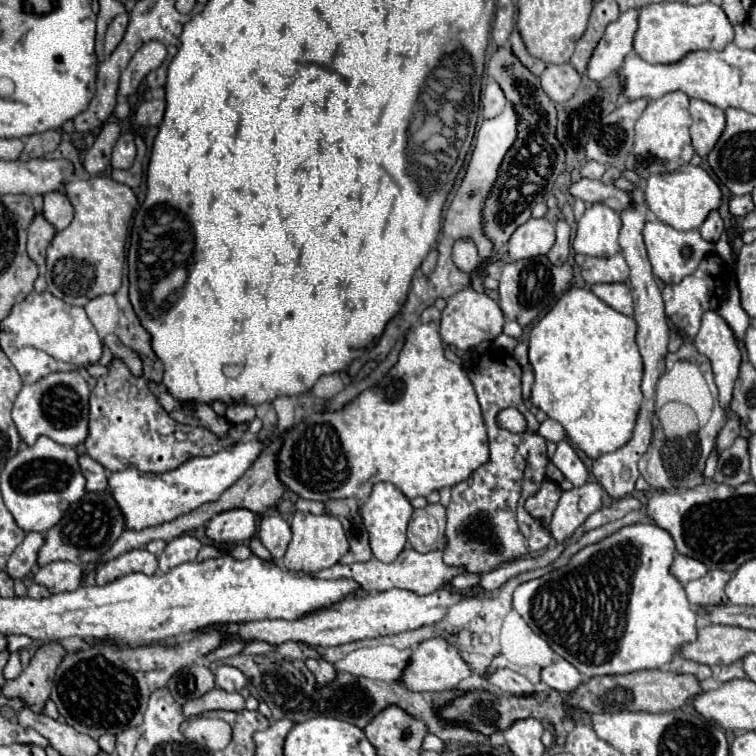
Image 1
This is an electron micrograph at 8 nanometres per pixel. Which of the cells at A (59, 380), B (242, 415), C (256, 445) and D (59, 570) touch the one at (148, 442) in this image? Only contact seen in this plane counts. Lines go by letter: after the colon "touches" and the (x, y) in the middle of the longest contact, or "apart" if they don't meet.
A: touches (88, 418)
B: touches (239, 423)
C: touches (180, 464)
D: apart

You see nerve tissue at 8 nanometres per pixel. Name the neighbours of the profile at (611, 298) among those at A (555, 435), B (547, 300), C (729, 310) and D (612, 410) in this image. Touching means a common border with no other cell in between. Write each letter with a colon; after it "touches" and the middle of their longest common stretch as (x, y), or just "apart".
A: apart
B: apart
C: apart
D: touches (608, 304)

